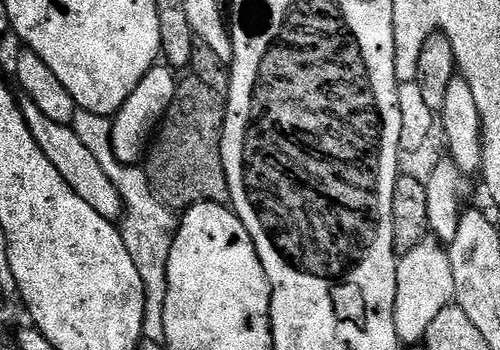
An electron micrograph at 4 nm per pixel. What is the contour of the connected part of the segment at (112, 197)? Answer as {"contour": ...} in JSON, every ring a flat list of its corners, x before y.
{"contour":[[27,98,20,100,20,109,26,118,26,126,30,126,30,134,34,134,34,142,38,142,38,146,42,146,42,154,54,162,54,170,66,178,70,190,74,190,74,194,78,194,78,198,82,198,82,202,87,202,93,210,98,210,102,218,119,221,125,213,124,200,118,194,114,182,106,178,106,170,98,166,98,158,86,150,86,145,79,140,78,134,74,134,69,125,50,122,50,118,46,118,46,114,42,114,42,110,38,110,38,106,34,106,34,102]]}

